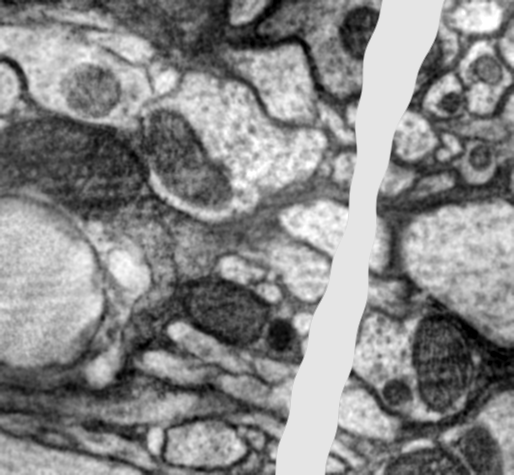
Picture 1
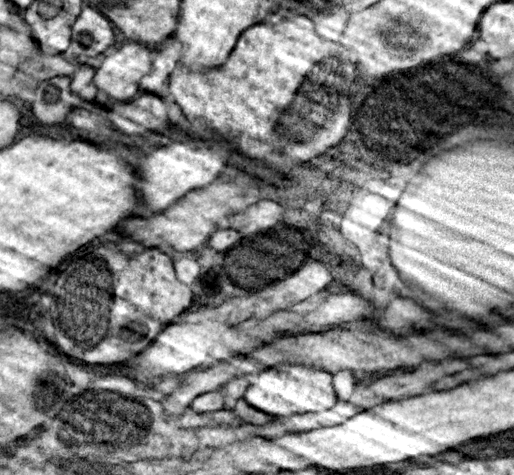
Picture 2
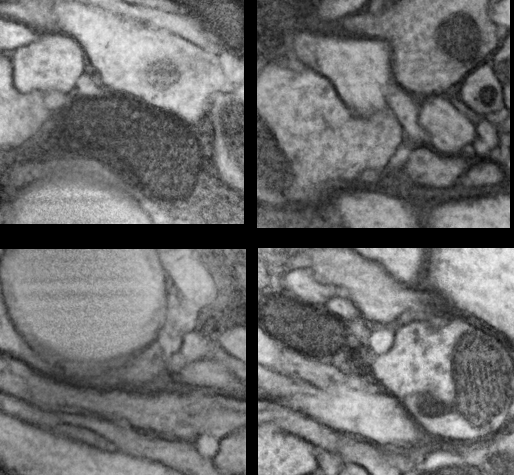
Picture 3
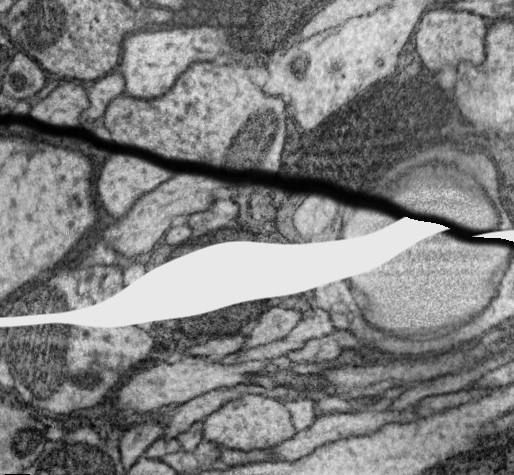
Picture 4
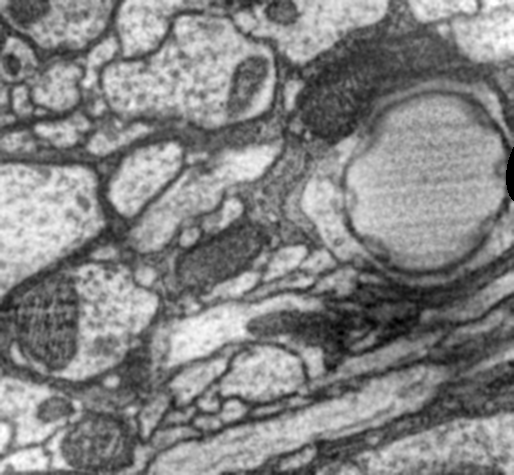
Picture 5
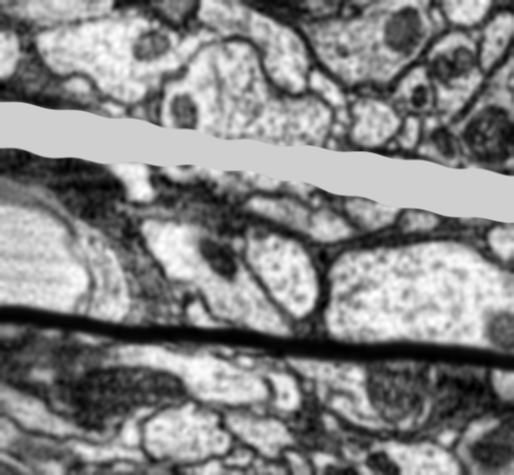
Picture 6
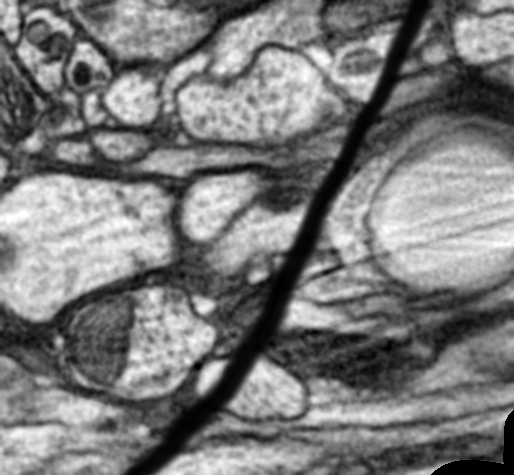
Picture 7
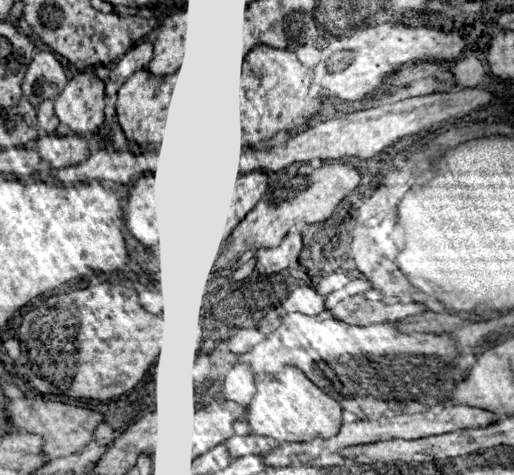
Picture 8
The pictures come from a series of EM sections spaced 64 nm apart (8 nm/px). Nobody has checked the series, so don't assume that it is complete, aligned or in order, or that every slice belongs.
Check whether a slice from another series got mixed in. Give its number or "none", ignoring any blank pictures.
none

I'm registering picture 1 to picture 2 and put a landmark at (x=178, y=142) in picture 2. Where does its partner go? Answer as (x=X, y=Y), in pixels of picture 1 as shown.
(x=323, y=197)

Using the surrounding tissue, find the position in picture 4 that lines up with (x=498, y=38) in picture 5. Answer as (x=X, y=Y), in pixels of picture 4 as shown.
(x=506, y=94)

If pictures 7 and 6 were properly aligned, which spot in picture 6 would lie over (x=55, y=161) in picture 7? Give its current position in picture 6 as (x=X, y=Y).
(x=441, y=230)

